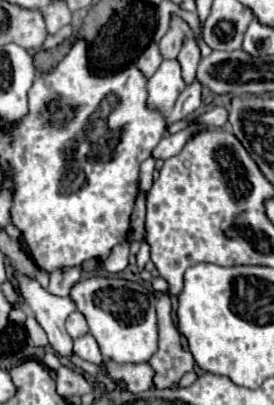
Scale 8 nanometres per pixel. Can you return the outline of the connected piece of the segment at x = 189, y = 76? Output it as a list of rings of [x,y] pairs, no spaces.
[[[181,48],[179,56],[177,56],[177,62],[179,62],[181,70],[183,70],[185,84],[191,84],[195,80],[195,70],[197,70],[199,60],[201,60],[199,48]]]

